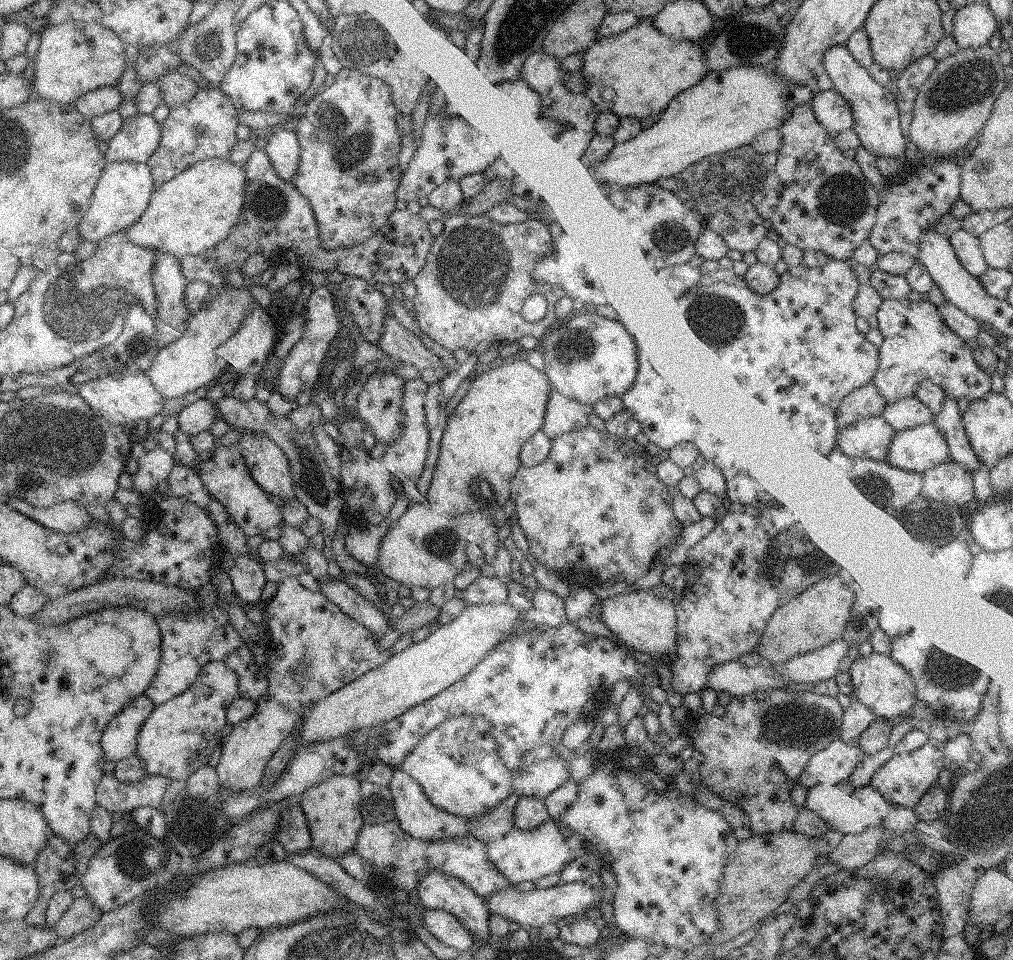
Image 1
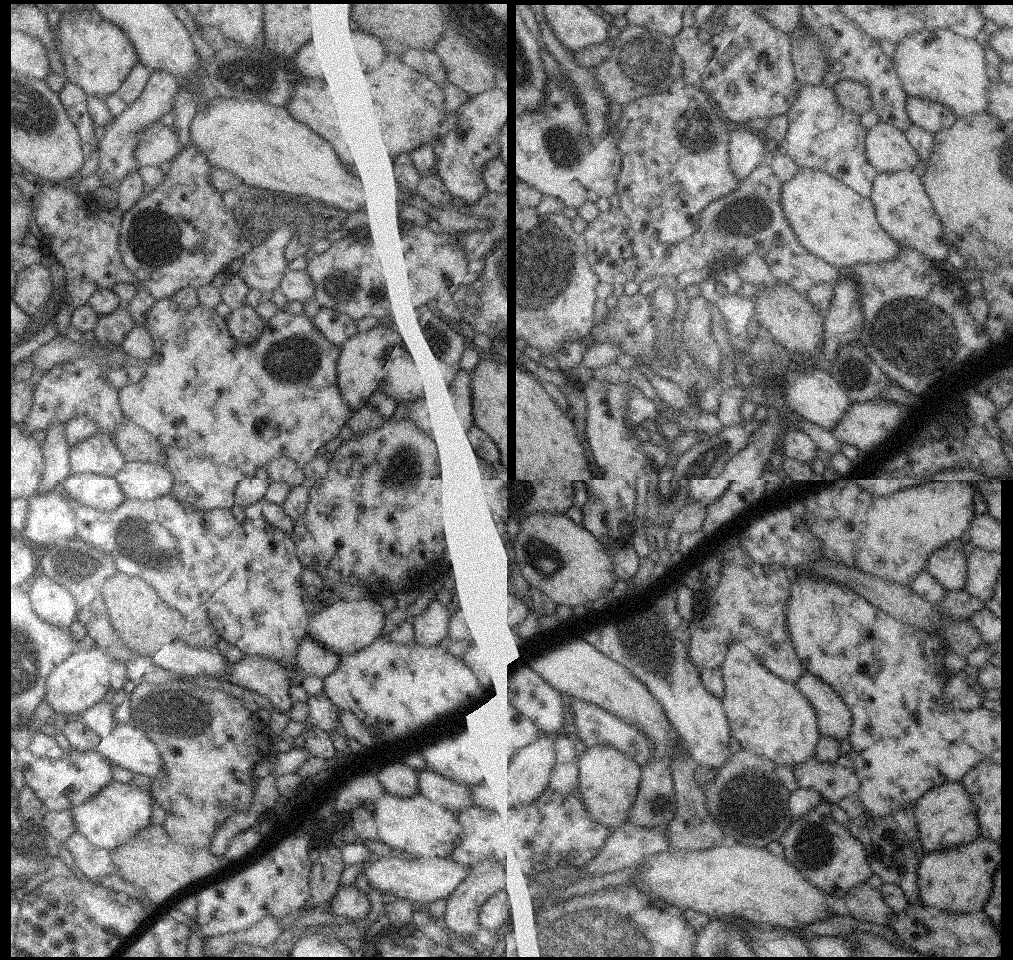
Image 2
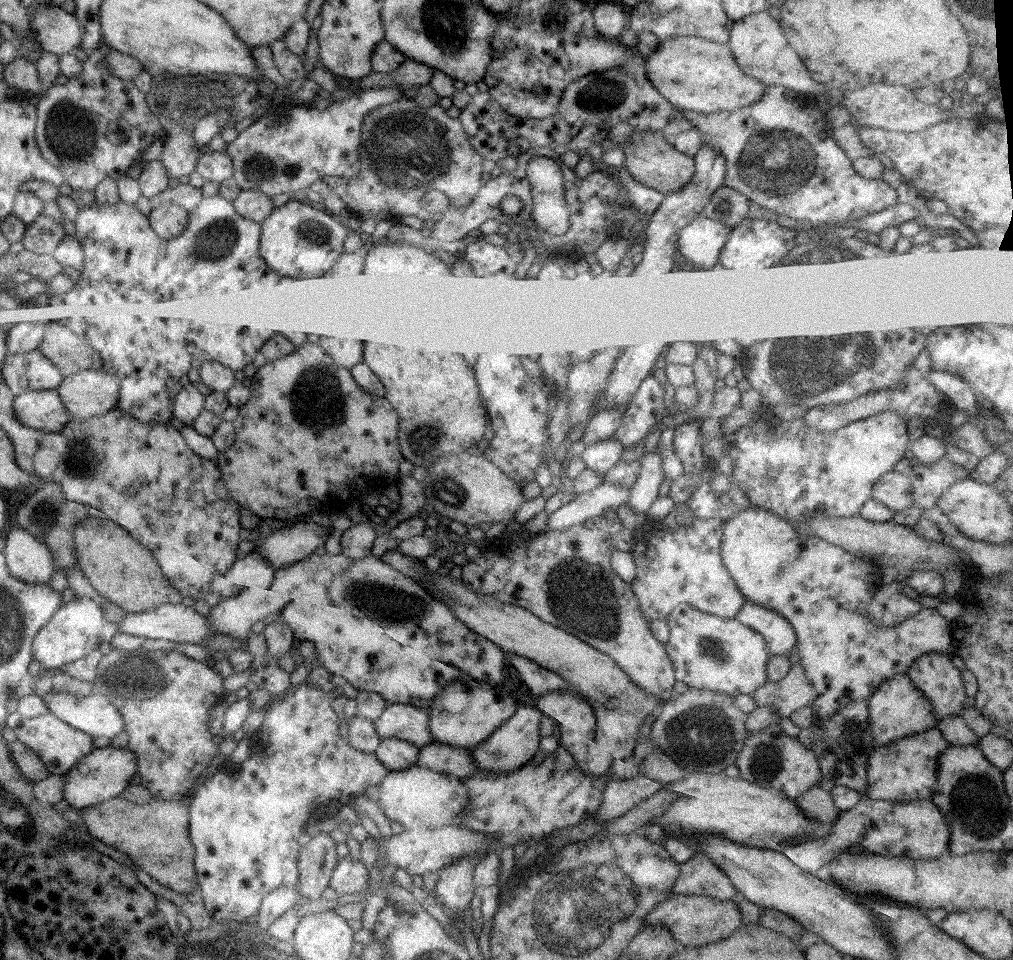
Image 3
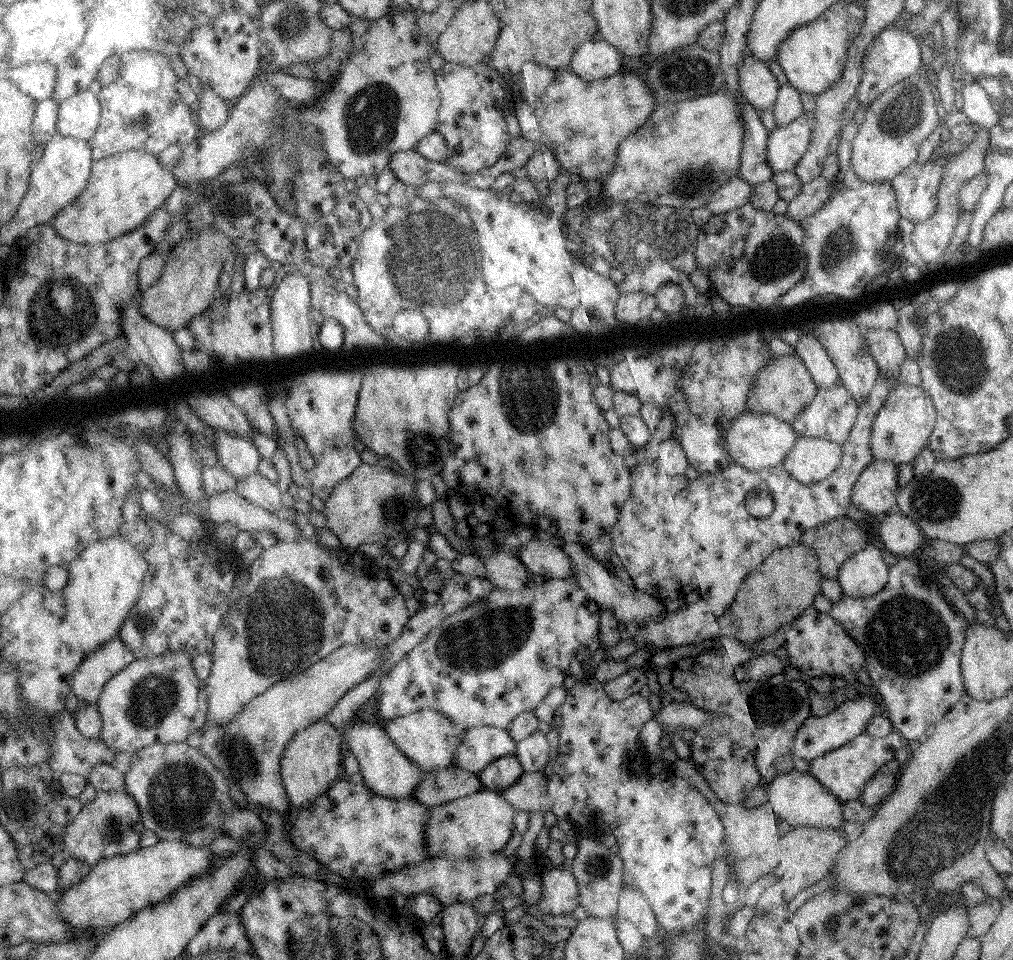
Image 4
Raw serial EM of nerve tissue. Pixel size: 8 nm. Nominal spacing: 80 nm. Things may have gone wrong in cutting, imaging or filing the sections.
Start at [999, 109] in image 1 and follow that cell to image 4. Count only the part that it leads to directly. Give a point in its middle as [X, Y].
[931, 238]

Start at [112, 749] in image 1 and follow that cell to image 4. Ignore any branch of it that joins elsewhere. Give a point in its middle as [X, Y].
[86, 684]

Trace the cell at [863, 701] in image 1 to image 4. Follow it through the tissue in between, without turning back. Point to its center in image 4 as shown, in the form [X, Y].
[812, 643]

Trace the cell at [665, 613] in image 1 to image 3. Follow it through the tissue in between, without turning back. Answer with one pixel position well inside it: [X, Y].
[293, 544]

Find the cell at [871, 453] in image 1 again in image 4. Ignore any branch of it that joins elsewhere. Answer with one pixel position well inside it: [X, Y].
[752, 441]

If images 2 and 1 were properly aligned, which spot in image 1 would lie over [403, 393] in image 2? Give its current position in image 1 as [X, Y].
[588, 396]

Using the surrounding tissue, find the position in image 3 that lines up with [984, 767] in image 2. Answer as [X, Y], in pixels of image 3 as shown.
[928, 665]

